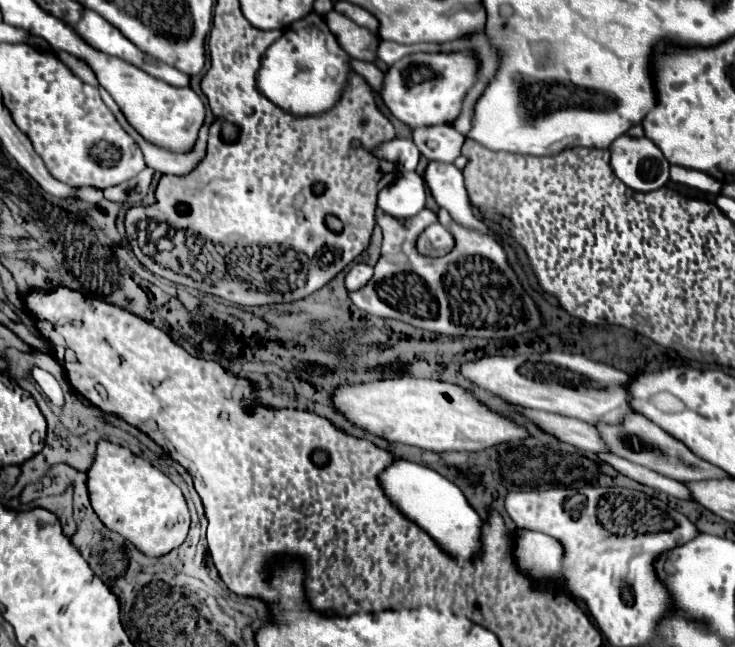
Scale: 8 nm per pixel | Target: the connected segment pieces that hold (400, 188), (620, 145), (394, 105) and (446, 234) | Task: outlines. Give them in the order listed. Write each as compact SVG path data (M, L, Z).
M402 173L378 193L378 207L398 219L408 219L424 209L424 179L418 173Z
M622 135L608 149L612 171L634 191L656 191L670 179L670 163L646 137L636 139Z
M414 53L396 61L386 73L380 97L388 111L408 127L450 123L458 117L468 87L476 81L476 57L470 53Z
M434 223L430 227L424 229L424 233L418 239L418 251L422 255L430 255L430 257L442 257L446 253L450 253L454 249L454 237L452 233L440 225Z

